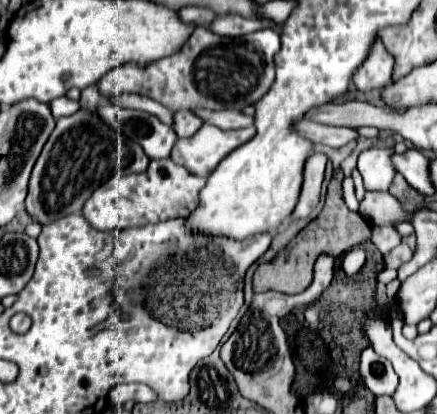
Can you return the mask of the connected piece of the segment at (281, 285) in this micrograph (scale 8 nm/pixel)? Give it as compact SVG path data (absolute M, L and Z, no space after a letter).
M339 169L335 173L335 177L329 183L327 189L327 201L325 207L321 211L321 215L309 223L281 253L275 261L259 265L259 269L255 271L253 277L253 287L255 293L263 293L263 291L279 291L285 295L295 295L305 291L311 283L313 283L313 269L315 269L315 261L319 255L327 253L331 257L339 257L341 253L349 251L351 247L363 245L371 241L371 225L365 217L361 217L359 213L353 213L347 209L345 201L343 201L343 191L341 191L341 183L343 183L343 171Z

